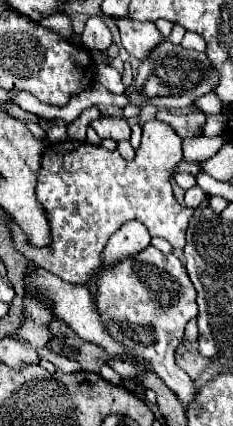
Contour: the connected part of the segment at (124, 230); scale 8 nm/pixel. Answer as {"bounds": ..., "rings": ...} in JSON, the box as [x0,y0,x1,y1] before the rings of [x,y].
{"bounds":[103,220,151,268],"rings":[[[137,220],[125,222],[111,236],[111,240],[103,250],[103,268],[113,268],[121,264],[121,260],[135,256],[137,252],[143,252],[149,244],[151,244],[151,236],[141,222]]]}

